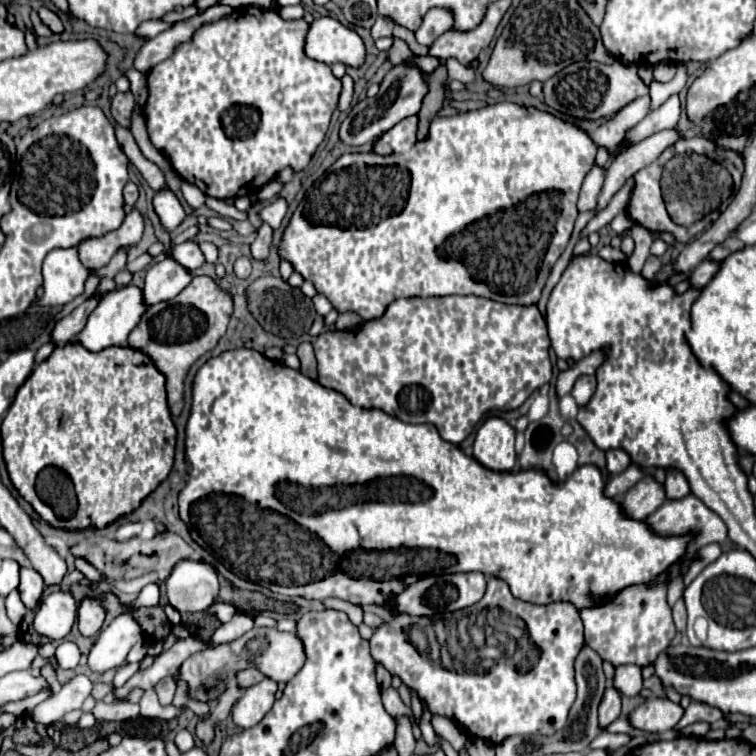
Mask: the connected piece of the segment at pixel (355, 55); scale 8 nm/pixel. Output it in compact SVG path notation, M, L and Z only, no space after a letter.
M320 16L310 24L304 52L318 62L342 62L346 66L360 66L366 56L362 38L330 16Z

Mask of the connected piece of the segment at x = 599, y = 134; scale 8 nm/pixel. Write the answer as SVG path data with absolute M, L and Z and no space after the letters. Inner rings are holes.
M649 95L632 100L628 106L618 110L612 118L608 118L592 134L592 140L598 146L604 146L608 150L616 148L624 140L624 134L628 134L628 130L632 130L632 126L636 126L650 112L650 105L651 99Z

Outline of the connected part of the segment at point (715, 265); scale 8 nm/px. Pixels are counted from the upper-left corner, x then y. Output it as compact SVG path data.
M706 258L704 262L700 262L694 272L692 272L692 286L694 288L704 288L716 274L716 270L720 268L720 262L718 260L712 260L712 258Z

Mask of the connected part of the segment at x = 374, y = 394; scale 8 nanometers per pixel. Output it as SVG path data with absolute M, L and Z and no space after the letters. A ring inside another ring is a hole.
M434 296L434 298L398 298L394 300L386 312L376 318L376 320L368 320L364 322L360 328L356 330L326 330L318 336L318 340L314 342L314 352L316 352L316 360L318 360L318 382L326 388L332 388L340 394L344 394L348 398L350 404L358 406L358 408L378 408L402 422L408 424L420 424L420 422L428 422L434 424L440 432L440 436L446 442L452 444L460 444L478 424L478 420L492 410L512 410L518 408L534 390L538 390L540 386L544 386L546 382L550 382L552 378L552 364L550 364L550 338L546 332L546 320L540 314L538 306L516 306L516 304L502 304L490 298L480 298L480 296Z

